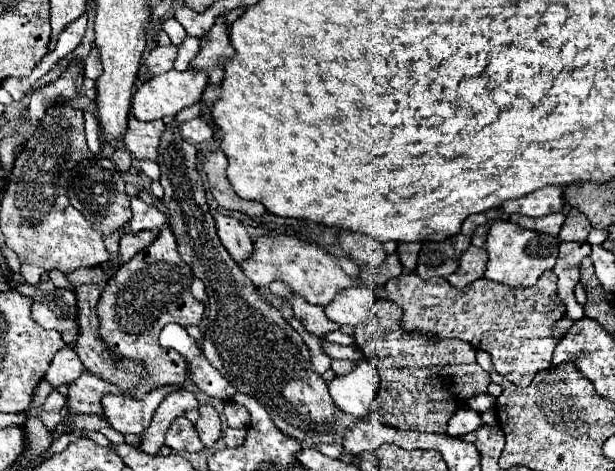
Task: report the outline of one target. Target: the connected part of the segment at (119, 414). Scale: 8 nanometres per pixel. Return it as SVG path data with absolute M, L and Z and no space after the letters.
M161 385L145 399L127 399L121 395L105 395L103 397L103 409L105 417L113 425L113 429L121 433L143 433L147 425L151 423L159 403L169 395L171 391L179 391L183 385Z

